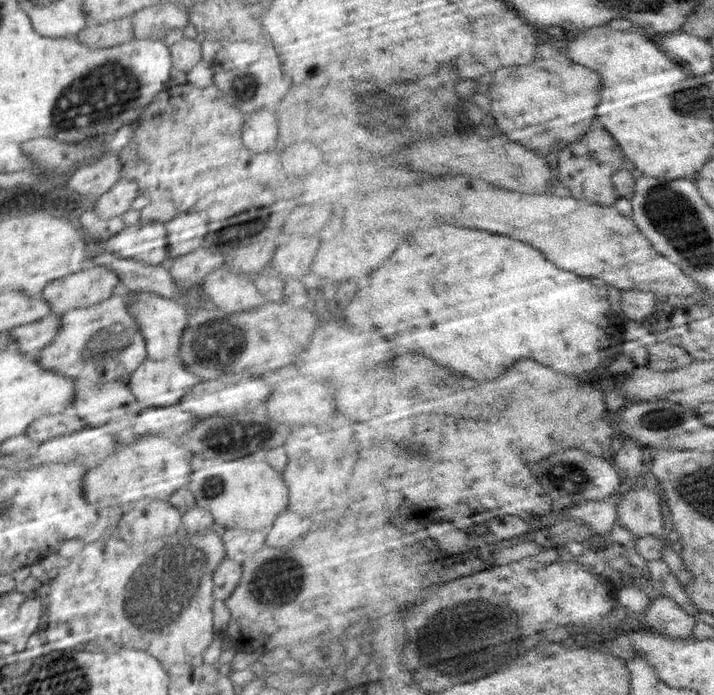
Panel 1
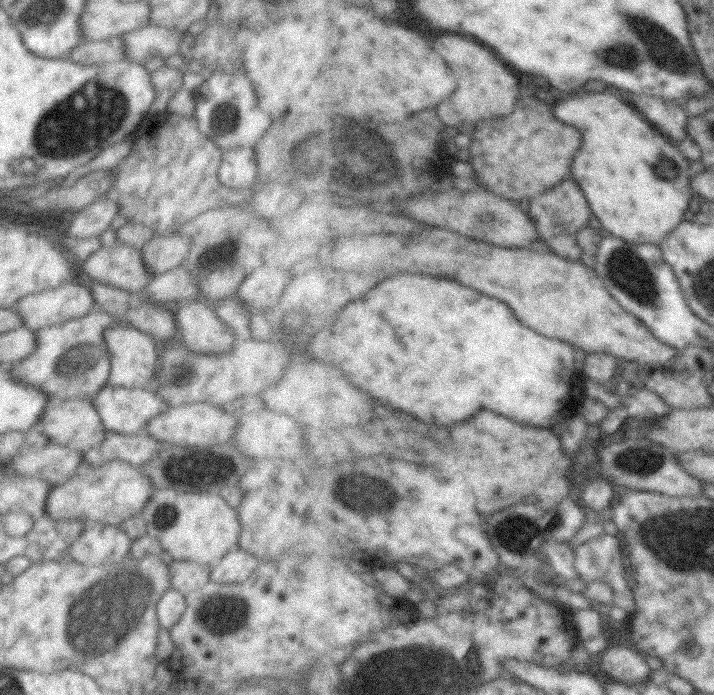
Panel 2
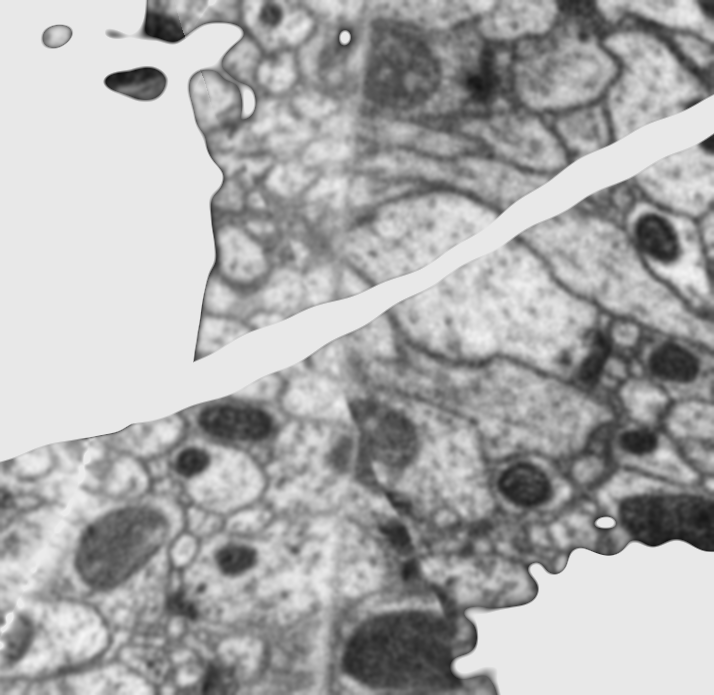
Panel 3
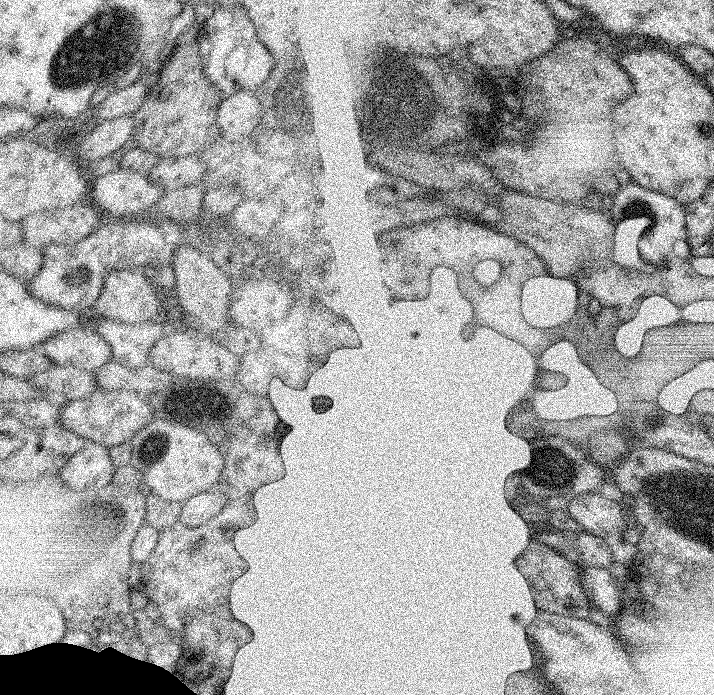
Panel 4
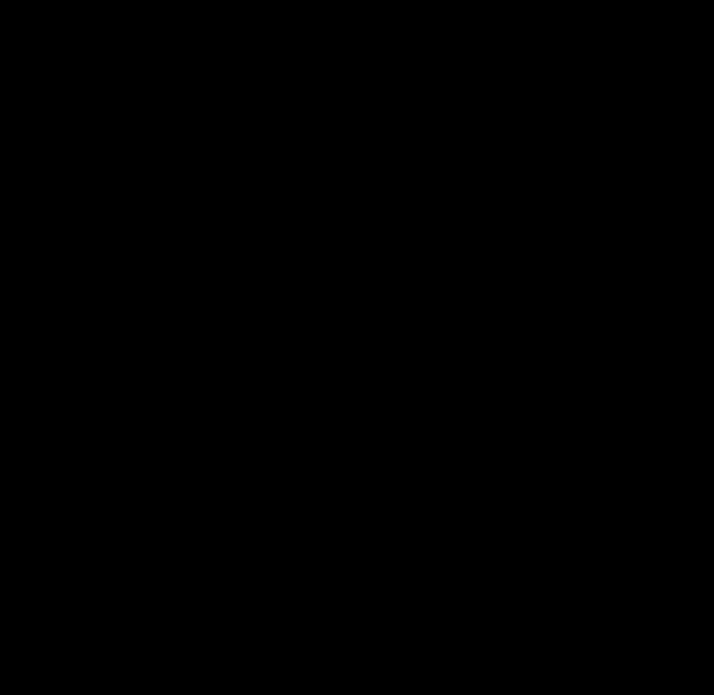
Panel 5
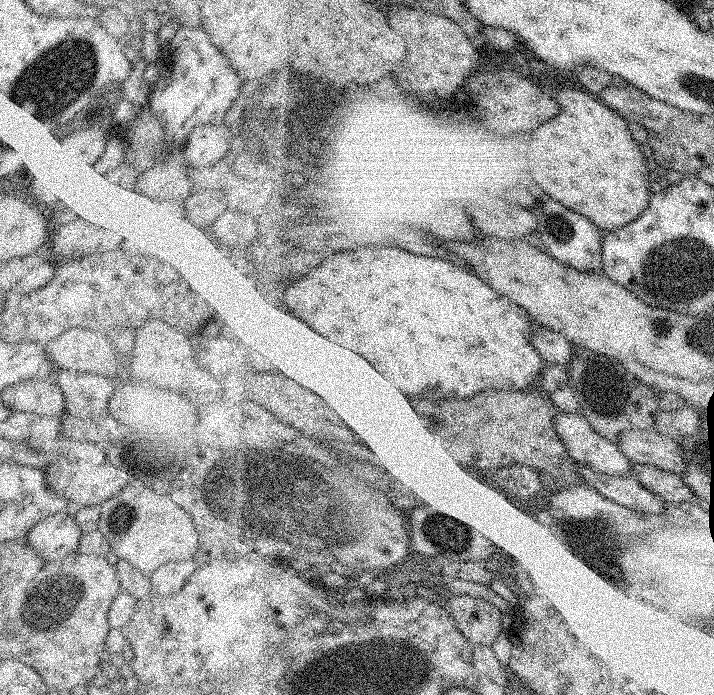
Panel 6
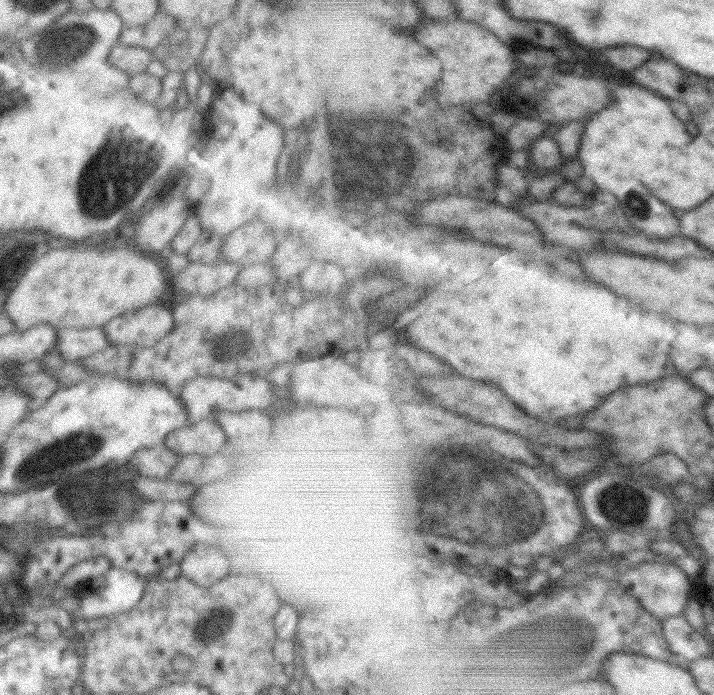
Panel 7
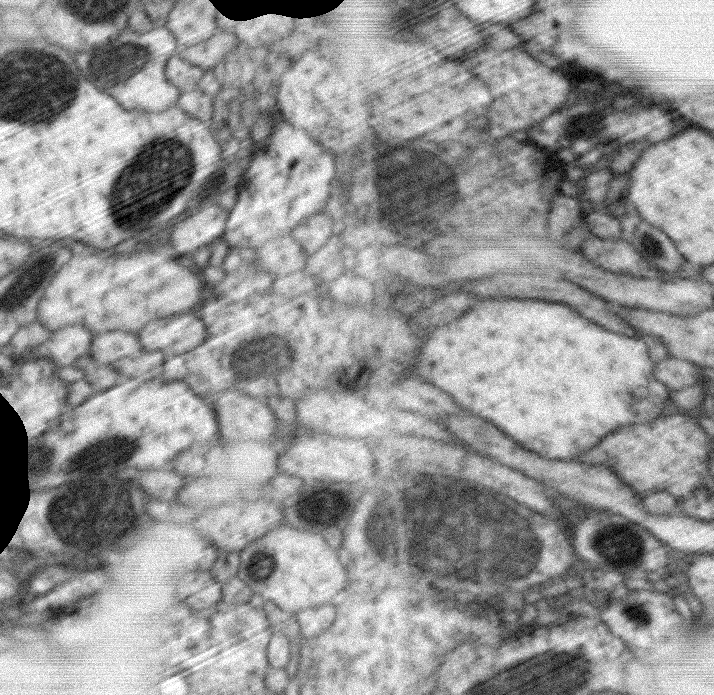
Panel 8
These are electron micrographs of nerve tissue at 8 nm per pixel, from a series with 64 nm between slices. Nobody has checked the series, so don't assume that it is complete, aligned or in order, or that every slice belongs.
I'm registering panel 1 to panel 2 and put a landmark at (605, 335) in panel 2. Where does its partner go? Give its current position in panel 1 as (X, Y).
(642, 272)

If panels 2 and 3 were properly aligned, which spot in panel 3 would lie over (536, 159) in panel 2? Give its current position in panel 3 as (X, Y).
(568, 87)

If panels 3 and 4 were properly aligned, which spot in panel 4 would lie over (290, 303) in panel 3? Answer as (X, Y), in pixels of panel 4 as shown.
(247, 320)

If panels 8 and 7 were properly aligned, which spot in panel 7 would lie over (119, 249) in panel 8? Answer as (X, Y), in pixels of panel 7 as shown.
(93, 238)

